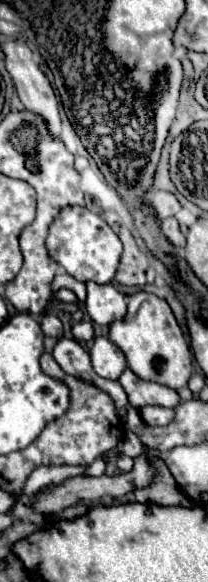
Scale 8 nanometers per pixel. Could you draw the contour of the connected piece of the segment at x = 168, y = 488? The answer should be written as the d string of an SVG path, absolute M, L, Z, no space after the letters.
M153 458L157 468L157 478L149 488L137 490L135 500L141 504L157 504L157 506L179 506L183 500L183 492L173 480L169 468L161 458Z

